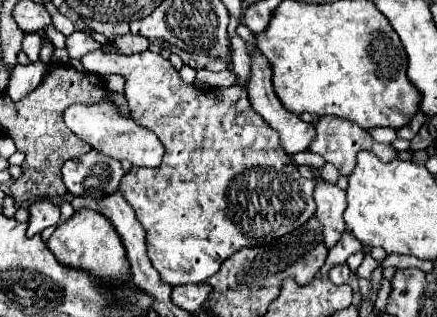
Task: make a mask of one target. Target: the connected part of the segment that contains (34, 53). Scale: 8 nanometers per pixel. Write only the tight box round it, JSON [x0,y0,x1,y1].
[23,34,41,62]

